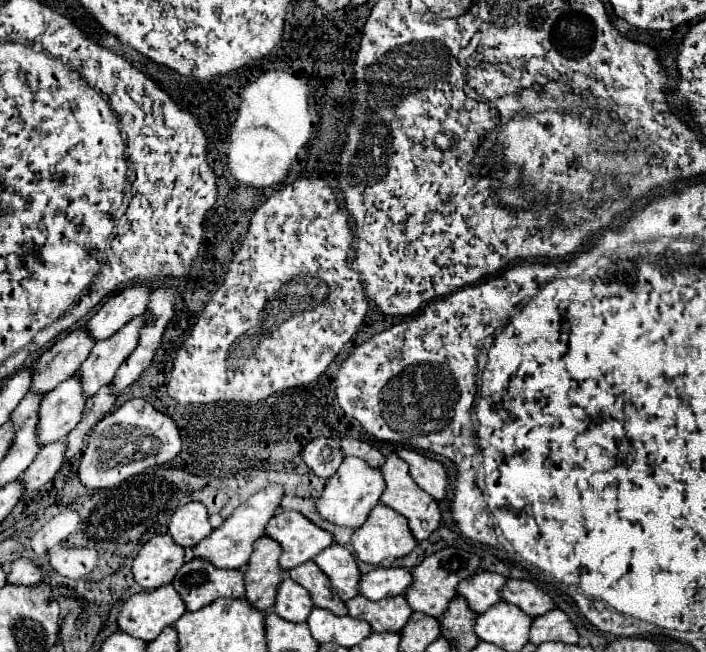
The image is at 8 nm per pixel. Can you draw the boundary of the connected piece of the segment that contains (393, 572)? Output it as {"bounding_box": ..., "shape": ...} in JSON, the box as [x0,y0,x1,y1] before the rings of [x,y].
{"bounding_box":[358,567,412,601],"shape":[[[376,567],[370,573],[362,575],[358,583],[358,595],[380,601],[396,595],[404,595],[408,585],[412,583],[412,575],[402,567]]]}

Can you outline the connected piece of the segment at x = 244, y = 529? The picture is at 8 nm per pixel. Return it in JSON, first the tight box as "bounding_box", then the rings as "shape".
{"bounding_box":[192,485,284,569],"shape":[[[270,485],[270,487],[262,489],[260,493],[252,495],[246,503],[242,503],[238,509],[234,509],[234,513],[228,519],[224,519],[224,523],[218,529],[212,531],[212,535],[204,537],[200,543],[196,543],[192,547],[194,559],[206,559],[208,563],[212,563],[214,567],[220,567],[220,569],[242,569],[248,563],[254,541],[264,535],[264,527],[266,527],[268,519],[272,519],[272,515],[280,507],[282,495],[284,495],[284,491],[280,485]]]}

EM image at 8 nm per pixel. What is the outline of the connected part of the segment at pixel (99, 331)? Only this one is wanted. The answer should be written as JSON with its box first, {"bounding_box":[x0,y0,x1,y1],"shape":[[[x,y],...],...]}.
{"bounding_box":[86,285,150,343],"shape":[[[144,285],[126,287],[114,295],[100,307],[96,315],[86,323],[88,335],[98,343],[104,339],[110,339],[128,319],[134,319],[136,315],[142,315],[148,303],[150,289]]]}

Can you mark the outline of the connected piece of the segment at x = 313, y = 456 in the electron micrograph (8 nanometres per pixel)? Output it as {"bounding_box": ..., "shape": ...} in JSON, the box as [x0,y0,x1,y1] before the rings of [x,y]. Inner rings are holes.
{"bounding_box":[300,437,344,481],"shape":[[[328,437],[312,439],[302,449],[300,455],[302,455],[302,461],[310,467],[310,471],[324,481],[338,471],[340,463],[344,459],[344,455],[340,451],[340,441],[328,439]]]}

